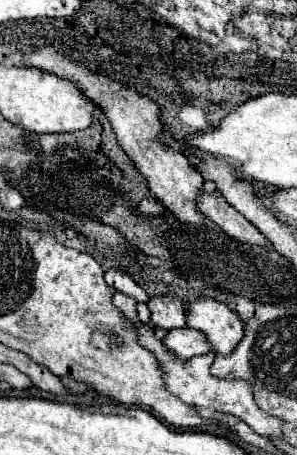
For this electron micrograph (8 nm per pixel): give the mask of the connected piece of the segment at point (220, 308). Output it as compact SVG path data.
M196 298L188 304L186 326L206 332L218 354L230 354L244 336L240 318L226 304L212 298Z

